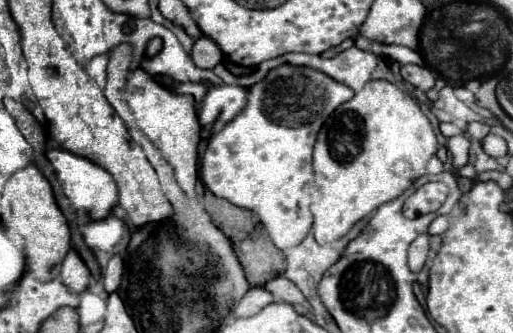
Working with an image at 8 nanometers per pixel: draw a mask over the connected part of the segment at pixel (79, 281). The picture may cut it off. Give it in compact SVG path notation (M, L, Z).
M71 247L67 253L63 265L61 265L61 281L73 291L73 293L83 293L91 281L91 273L83 259L79 257L77 249Z

